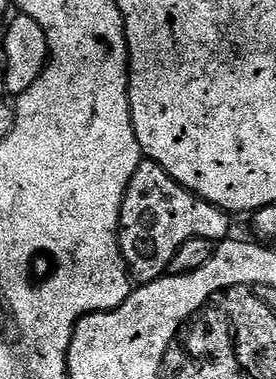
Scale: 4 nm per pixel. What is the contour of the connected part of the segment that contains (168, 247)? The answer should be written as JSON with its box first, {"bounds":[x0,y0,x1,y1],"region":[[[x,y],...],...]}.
{"bounds":[119,159,230,282],"region":[[[142,159],[135,174],[131,174],[121,207],[119,242],[130,277],[137,282],[148,282],[166,275],[171,258],[175,258],[175,250],[179,250],[183,242],[191,242],[191,238],[214,242],[230,239],[229,220],[230,213],[188,192],[163,170],[163,166],[154,160]]]}

